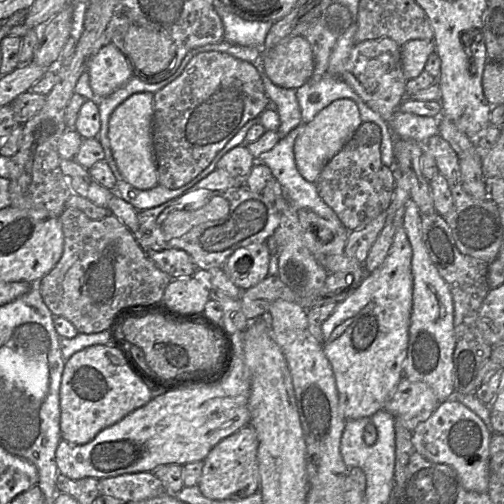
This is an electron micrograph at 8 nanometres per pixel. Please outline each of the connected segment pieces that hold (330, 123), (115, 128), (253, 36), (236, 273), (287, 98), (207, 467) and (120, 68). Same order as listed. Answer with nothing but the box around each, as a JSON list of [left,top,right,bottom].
[[294,99,362,183],[109,94,159,190],[215,8,273,48],[223,242,271,290],[254,64,302,139],[198,425,259,500],[87,43,134,99]]

